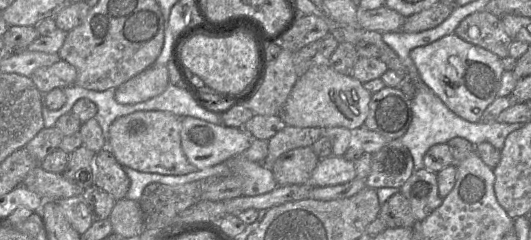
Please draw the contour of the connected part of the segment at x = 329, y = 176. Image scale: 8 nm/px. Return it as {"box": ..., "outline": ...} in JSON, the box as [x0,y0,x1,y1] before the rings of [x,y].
{"box":[309,156,356,187],"outline":[[[330,156],[320,159],[309,179],[312,187],[335,186],[356,178],[354,163],[344,157]]]}

